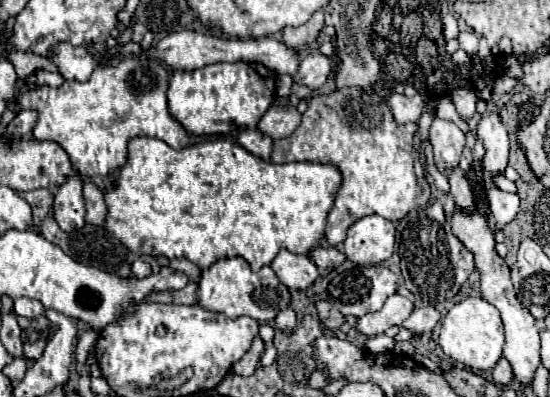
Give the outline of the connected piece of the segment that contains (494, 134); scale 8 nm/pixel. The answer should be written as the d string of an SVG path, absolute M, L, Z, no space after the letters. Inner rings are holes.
M484 113L482 119L478 121L478 139L482 139L486 155L482 159L484 165L484 181L486 187L492 187L490 175L492 173L502 173L508 165L508 131L500 121L498 113Z

